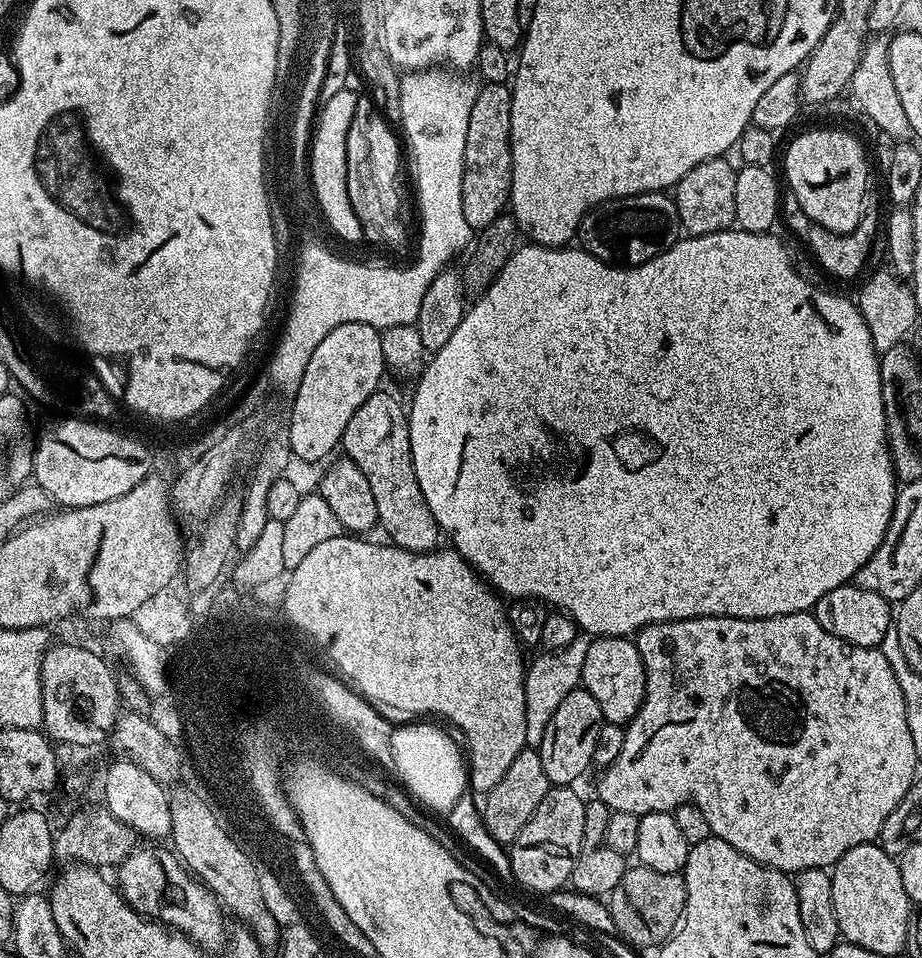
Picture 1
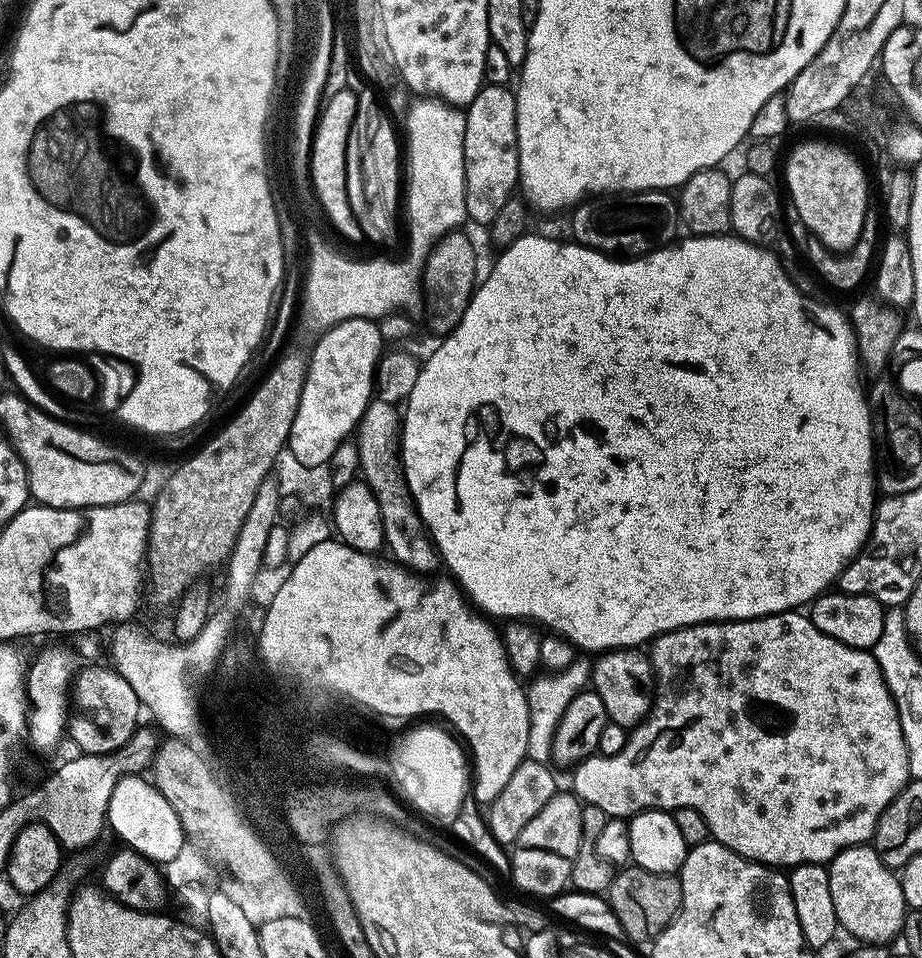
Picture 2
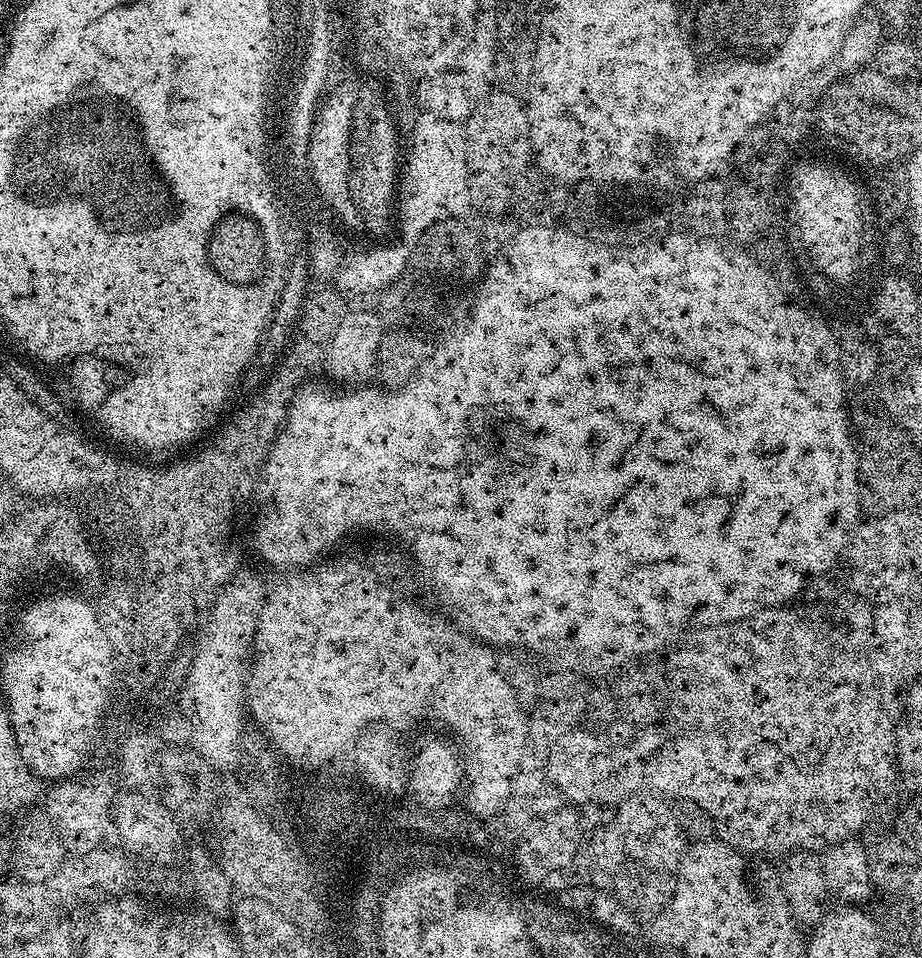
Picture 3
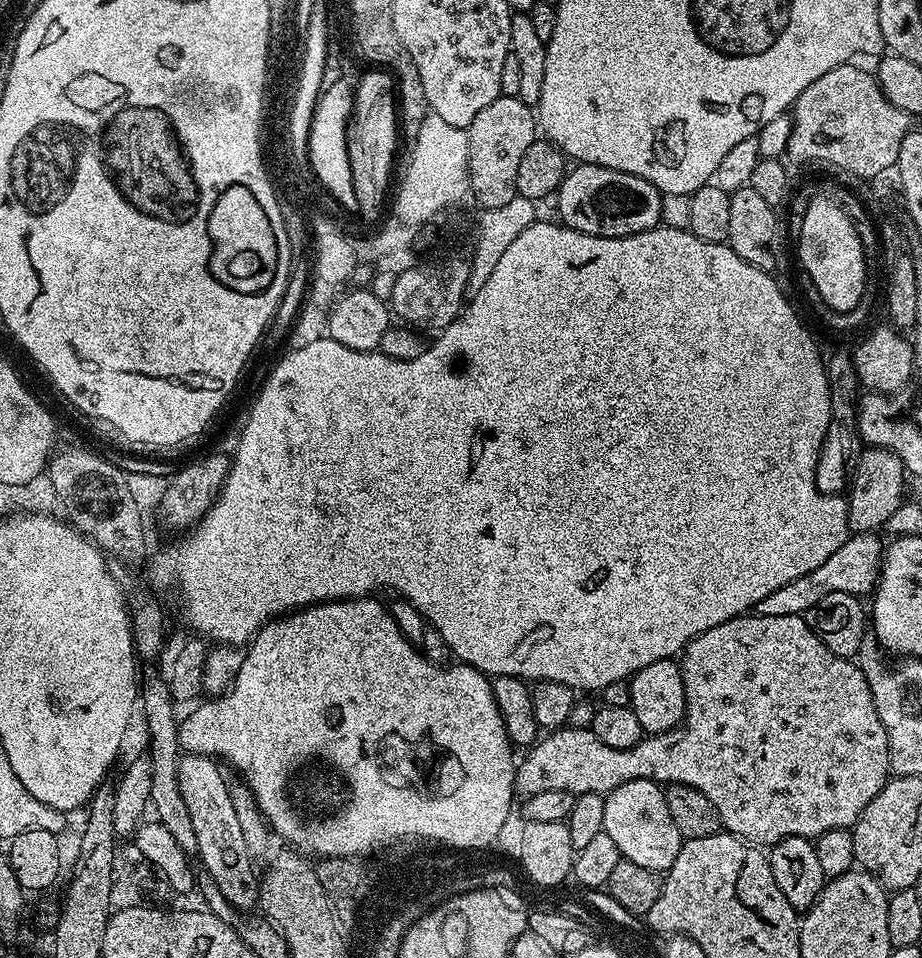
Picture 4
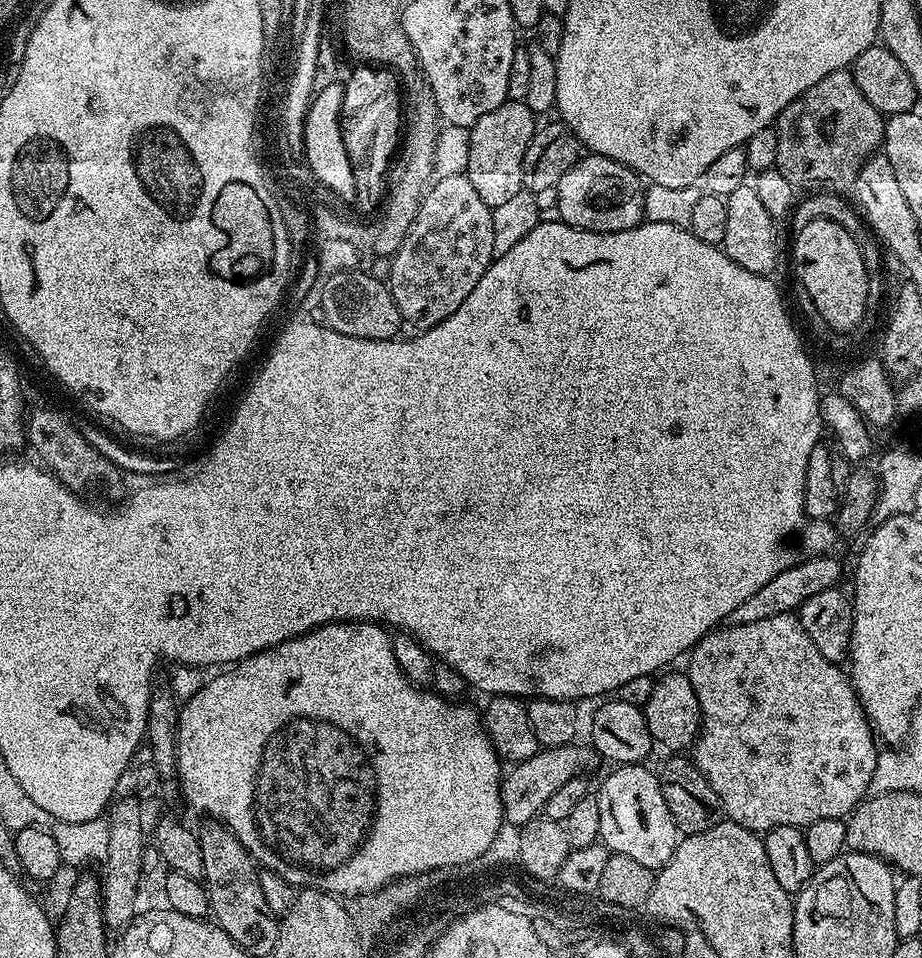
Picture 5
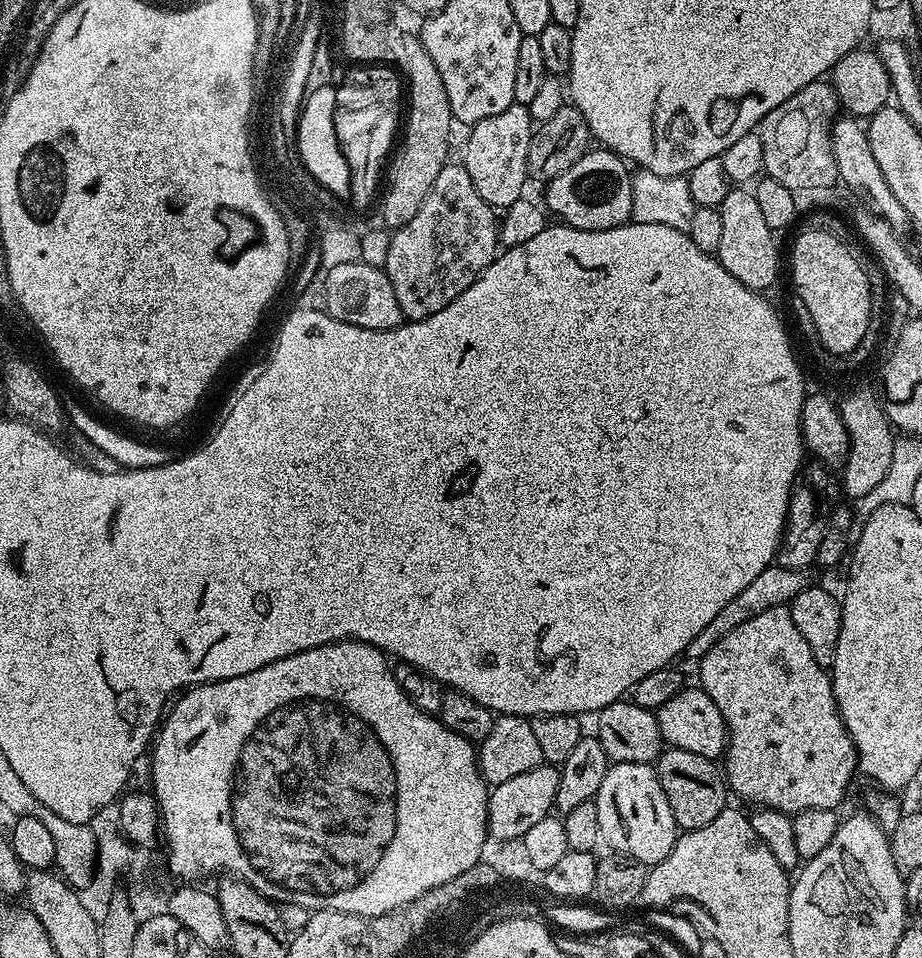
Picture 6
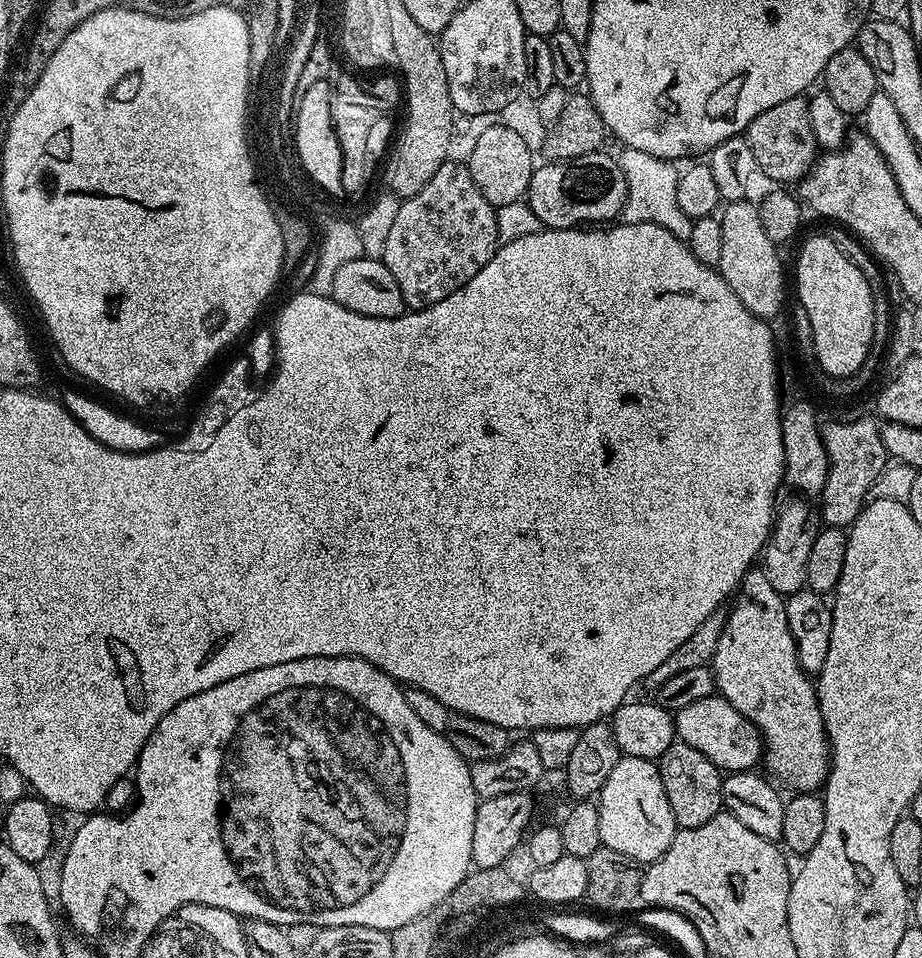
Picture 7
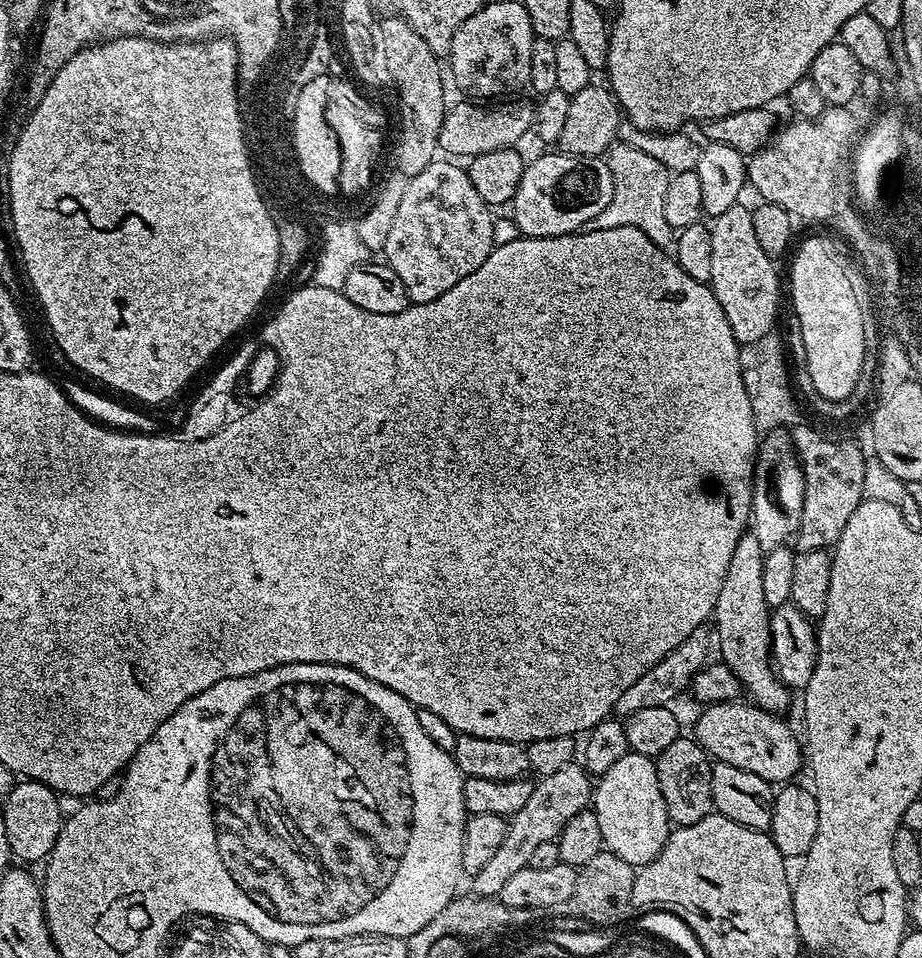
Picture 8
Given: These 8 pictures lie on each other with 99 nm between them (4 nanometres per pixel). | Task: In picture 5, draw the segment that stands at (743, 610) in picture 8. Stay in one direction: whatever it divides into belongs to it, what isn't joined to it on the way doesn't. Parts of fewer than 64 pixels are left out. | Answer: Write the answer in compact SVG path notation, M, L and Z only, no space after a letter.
M783 612L782 614L774 614L770 618L762 618L762 622L746 622L745 624L728 624L727 626L717 627L715 630L707 632L702 639L687 653L688 668L686 667L686 675L690 678L690 686L694 686L694 694L698 694L698 706L700 707L700 734L696 737L696 743L690 749L690 759L693 764L698 766L698 770L702 770L702 774L706 778L706 782L710 782L710 786L714 786L714 790L720 799L720 806L723 815L727 819L733 820L738 826L742 826L746 830L763 834L769 832L772 828L782 826L794 826L795 828L807 828L809 824L818 822L822 818L834 818L835 820L847 818L851 816L860 801L869 795L871 786L871 776L874 774L878 753L876 753L876 740L872 737L874 732L873 725L868 723L868 716L864 713L864 708L860 704L860 699L856 696L856 687L852 685L849 673L845 671L841 665L831 664L826 658L822 658L822 654L818 654L818 646L814 646L814 642L810 642L810 634L806 634L806 630L802 626L799 615L791 612Z

